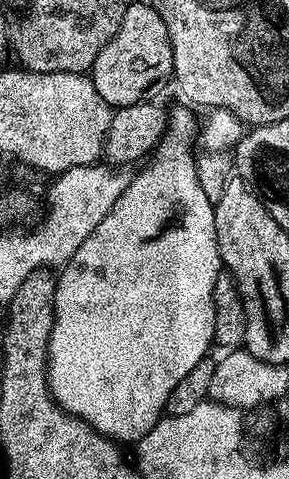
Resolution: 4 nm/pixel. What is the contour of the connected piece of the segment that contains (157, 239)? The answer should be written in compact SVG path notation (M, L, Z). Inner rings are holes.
M192 109L177 110L168 115L164 142L158 145L151 157L144 163L138 174L134 173L129 180L129 187L115 200L115 208L103 216L99 228L79 244L79 252L71 256L71 260L60 267L56 275L57 287L55 288L55 304L53 305L53 327L49 336L49 361L47 363L47 377L49 379L49 391L53 398L59 403L68 414L74 414L77 418L82 418L90 426L94 426L100 434L106 438L112 438L118 444L136 444L144 434L151 432L151 428L165 414L167 396L195 368L195 364L202 362L210 353L209 346L214 345L213 333L215 332L215 280L222 270L221 253L217 247L217 237L215 236L215 205L211 200L207 200L207 195L199 185L199 176L195 176L194 147L191 139L198 133L199 118Z

